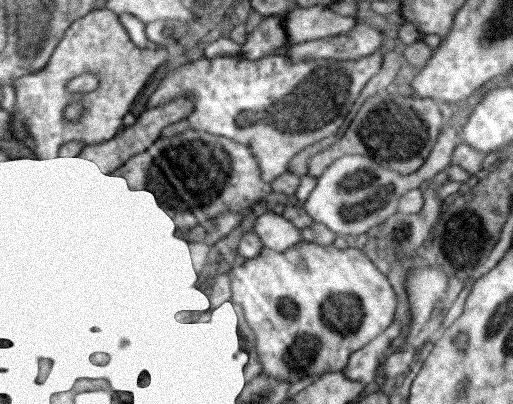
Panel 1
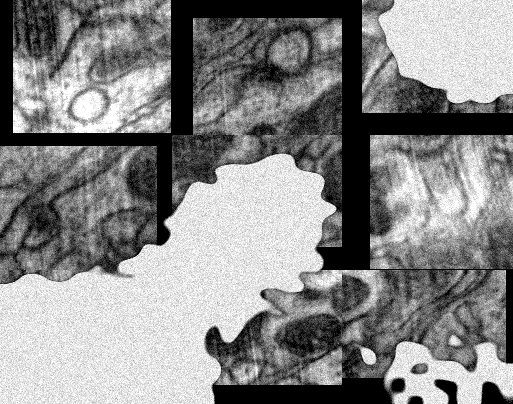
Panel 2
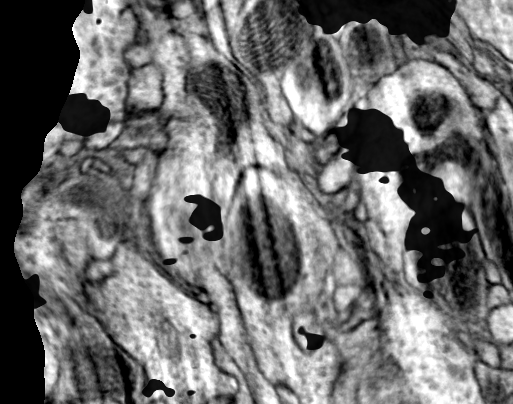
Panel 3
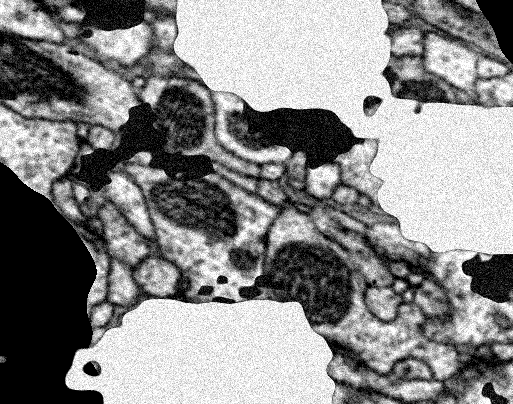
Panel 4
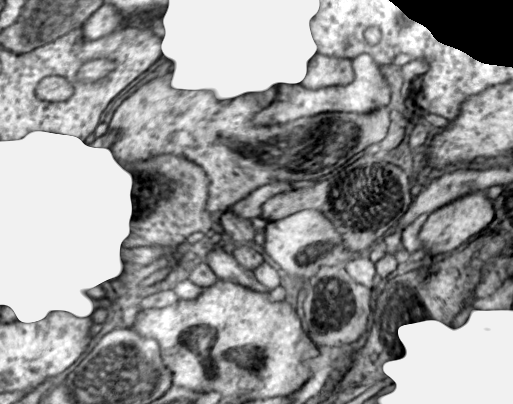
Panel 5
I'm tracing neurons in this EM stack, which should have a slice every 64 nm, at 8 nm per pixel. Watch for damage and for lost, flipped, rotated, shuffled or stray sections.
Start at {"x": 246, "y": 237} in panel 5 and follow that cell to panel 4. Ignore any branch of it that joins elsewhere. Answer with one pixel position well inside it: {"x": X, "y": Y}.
{"x": 270, "y": 190}

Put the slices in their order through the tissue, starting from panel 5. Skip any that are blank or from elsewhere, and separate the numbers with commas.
5, 3, 1, 4, 2

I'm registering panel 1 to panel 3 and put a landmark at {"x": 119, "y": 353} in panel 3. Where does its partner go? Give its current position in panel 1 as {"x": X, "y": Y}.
{"x": 54, "y": 37}

